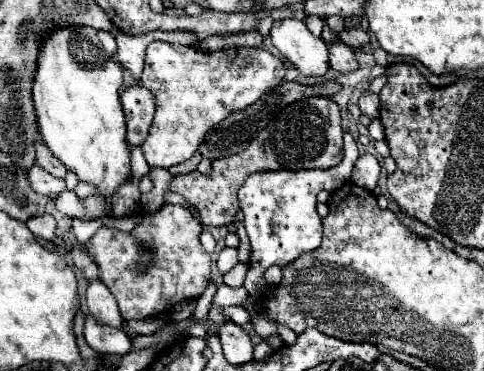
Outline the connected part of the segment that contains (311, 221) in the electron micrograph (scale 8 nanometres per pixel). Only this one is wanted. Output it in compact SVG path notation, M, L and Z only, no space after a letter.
M349 131L343 133L345 157L339 165L331 169L299 169L299 171L273 171L273 173L253 173L239 189L239 205L245 215L247 235L251 239L251 261L245 279L245 289L257 293L265 285L265 269L269 265L287 265L295 261L301 253L313 251L321 245L321 219L317 215L317 193L321 189L335 191L345 181L349 181L353 165L359 157L357 143Z

